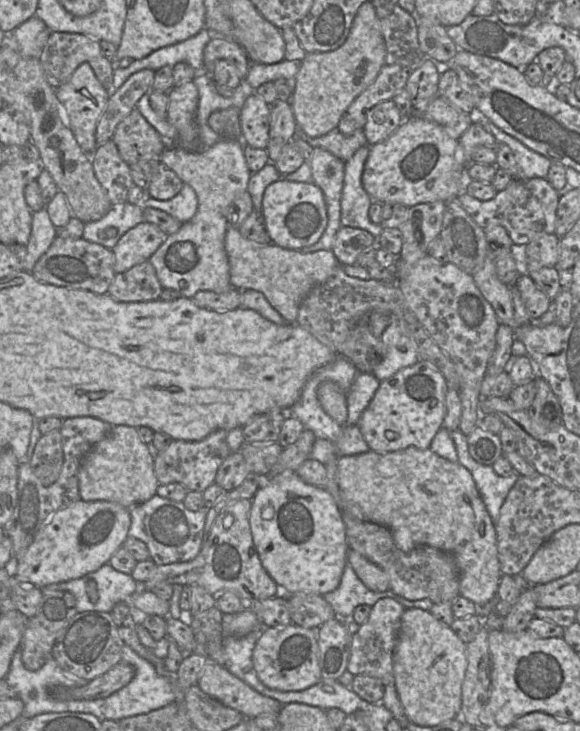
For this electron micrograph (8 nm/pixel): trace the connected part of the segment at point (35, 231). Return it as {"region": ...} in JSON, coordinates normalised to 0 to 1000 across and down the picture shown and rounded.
{"region":[[[79,285],[57,290],[53,319],[45,334],[41,371],[53,372],[60,360],[83,342],[97,324],[98,312],[90,306]]]}

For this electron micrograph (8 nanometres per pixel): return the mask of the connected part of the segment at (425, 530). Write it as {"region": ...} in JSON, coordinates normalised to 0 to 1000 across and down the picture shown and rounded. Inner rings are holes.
{"region":[[[705,611],[681,618],[652,620],[636,616],[616,622],[586,624],[581,639],[595,698],[607,707],[669,722],[683,747],[695,755],[707,755],[721,747],[741,747],[776,756],[791,780],[791,814],[814,822],[819,829],[831,829],[857,818],[866,782],[853,717],[814,648],[798,636],[755,624],[741,613],[726,616]]]}

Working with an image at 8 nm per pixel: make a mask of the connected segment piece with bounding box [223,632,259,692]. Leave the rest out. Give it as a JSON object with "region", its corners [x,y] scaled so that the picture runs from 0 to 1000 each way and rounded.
{"region":[[[436,865],[421,871],[390,871],[384,877],[390,899],[386,912],[443,947],[447,945],[426,932],[426,926],[431,926],[434,917],[434,893],[445,869],[447,865]]]}

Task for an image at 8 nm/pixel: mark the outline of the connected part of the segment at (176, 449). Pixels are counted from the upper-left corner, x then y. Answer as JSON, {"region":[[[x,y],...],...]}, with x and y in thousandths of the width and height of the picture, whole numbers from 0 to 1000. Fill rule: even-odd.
{"region":[[[376,587],[347,603],[298,602],[266,628],[266,644],[274,662],[310,661],[324,672],[350,674],[371,659],[379,636],[398,620],[391,606],[391,592],[390,588]]]}

